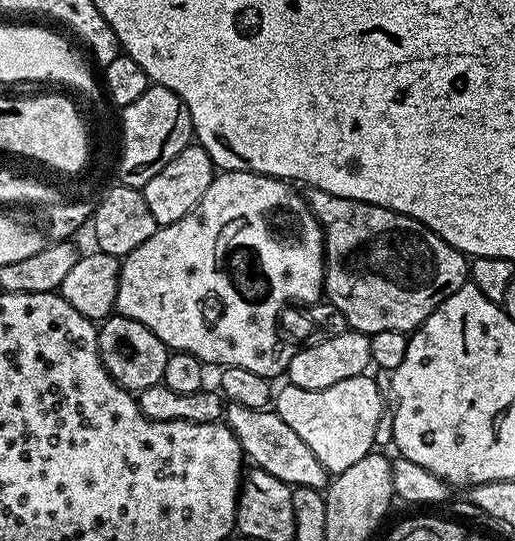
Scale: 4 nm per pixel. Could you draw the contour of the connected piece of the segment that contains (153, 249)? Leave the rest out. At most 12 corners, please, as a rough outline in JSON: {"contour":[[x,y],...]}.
{"contour":[[188,215],[122,260],[115,311],[231,367],[231,267]]}

